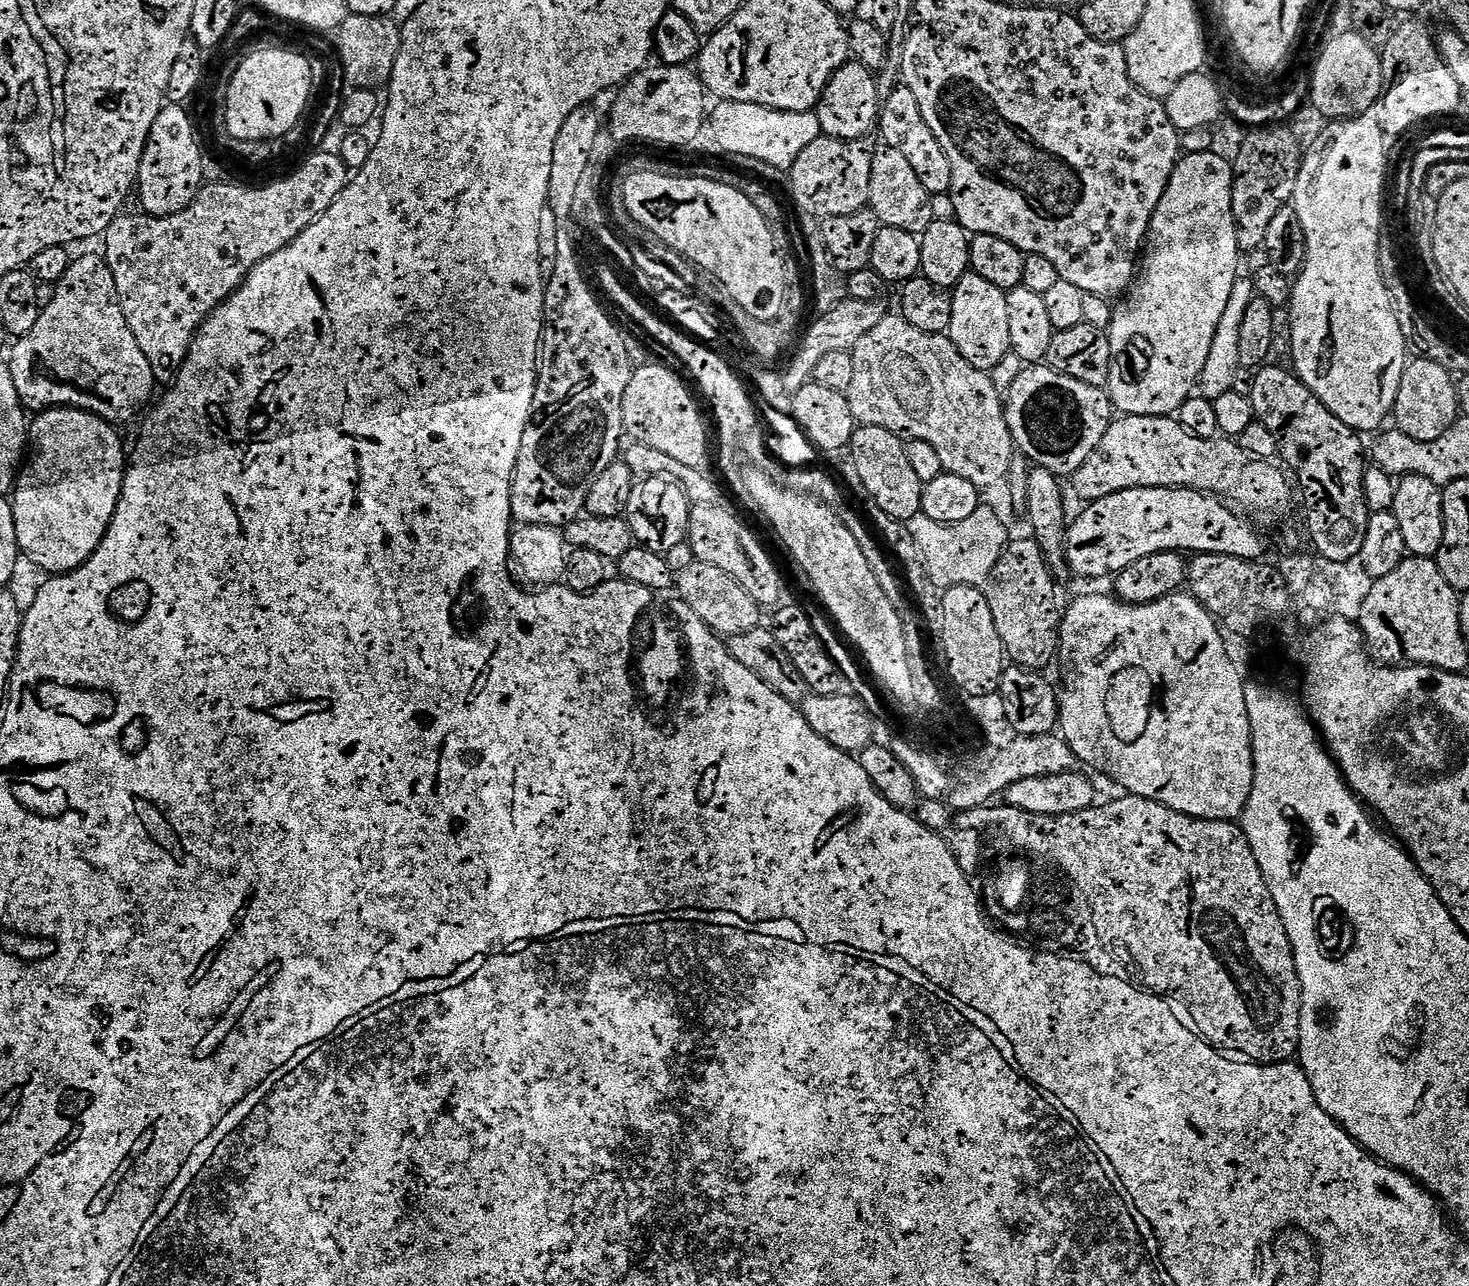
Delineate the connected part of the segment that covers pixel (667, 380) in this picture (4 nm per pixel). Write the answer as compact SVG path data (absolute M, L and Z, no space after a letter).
M644 364L635 369L626 386L626 394L622 394L622 422L624 431L635 443L654 446L654 450L662 450L662 454L670 454L677 462L691 468L707 469L708 464L708 428L704 425L704 416L696 405L690 389L676 372L671 372L664 364Z

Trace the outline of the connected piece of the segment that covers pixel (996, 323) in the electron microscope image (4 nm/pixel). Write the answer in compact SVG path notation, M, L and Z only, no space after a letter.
M971 270L965 271L955 284L956 288L951 289L952 313L946 335L954 342L958 354L970 362L970 366L991 373L992 368L998 367L1007 358L1008 352L1010 356L1013 351L1009 293L992 282L986 282L986 278Z

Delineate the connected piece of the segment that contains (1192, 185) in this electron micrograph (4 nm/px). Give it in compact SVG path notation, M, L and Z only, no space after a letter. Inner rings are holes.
M1211 151L1185 155L1177 163L1166 186L1166 194L1162 194L1162 202L1158 202L1155 208L1146 244L1146 252L1156 256L1160 265L1156 268L1154 261L1148 260L1145 264L1143 261L1143 271L1144 268L1148 272L1153 271L1152 277L1149 280L1137 279L1130 292L1132 300L1121 299L1112 309L1108 337L1112 367L1119 371L1121 368L1128 376L1121 380L1119 375L1111 376L1106 391L1117 413L1125 416L1172 416L1180 409L1182 402L1186 402L1197 391L1202 366L1206 366L1206 358L1210 358L1210 346L1214 342L1218 322L1222 322L1222 314L1226 314L1226 302L1230 302L1230 290L1234 290L1241 275L1242 253L1232 213L1230 161ZM1136 368L1140 376L1132 376Z

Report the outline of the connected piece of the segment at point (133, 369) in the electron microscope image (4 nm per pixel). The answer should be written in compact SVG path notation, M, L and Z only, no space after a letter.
M100 254L69 263L64 277L55 285L52 299L43 305L38 322L34 322L34 330L19 337L11 345L11 352L14 386L32 414L50 408L77 408L121 426L135 418L136 411L151 398L152 387L158 384L142 346L126 326L114 274Z

